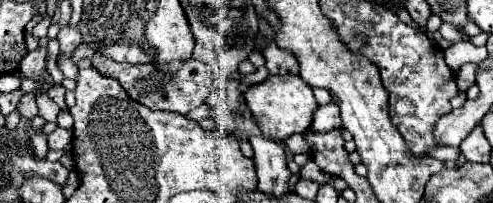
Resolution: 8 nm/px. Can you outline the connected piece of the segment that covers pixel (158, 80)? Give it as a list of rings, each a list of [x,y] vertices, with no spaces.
[[[100,53],[92,59],[94,69],[98,69],[102,75],[110,75],[120,81],[120,85],[126,89],[126,93],[146,105],[148,109],[162,109],[162,111],[174,111],[174,113],[188,113],[202,103],[206,103],[210,89],[212,89],[212,71],[206,63],[188,59],[188,61],[172,61],[172,63],[154,63],[154,65],[130,65],[130,63],[116,63],[112,59],[102,57]]]

